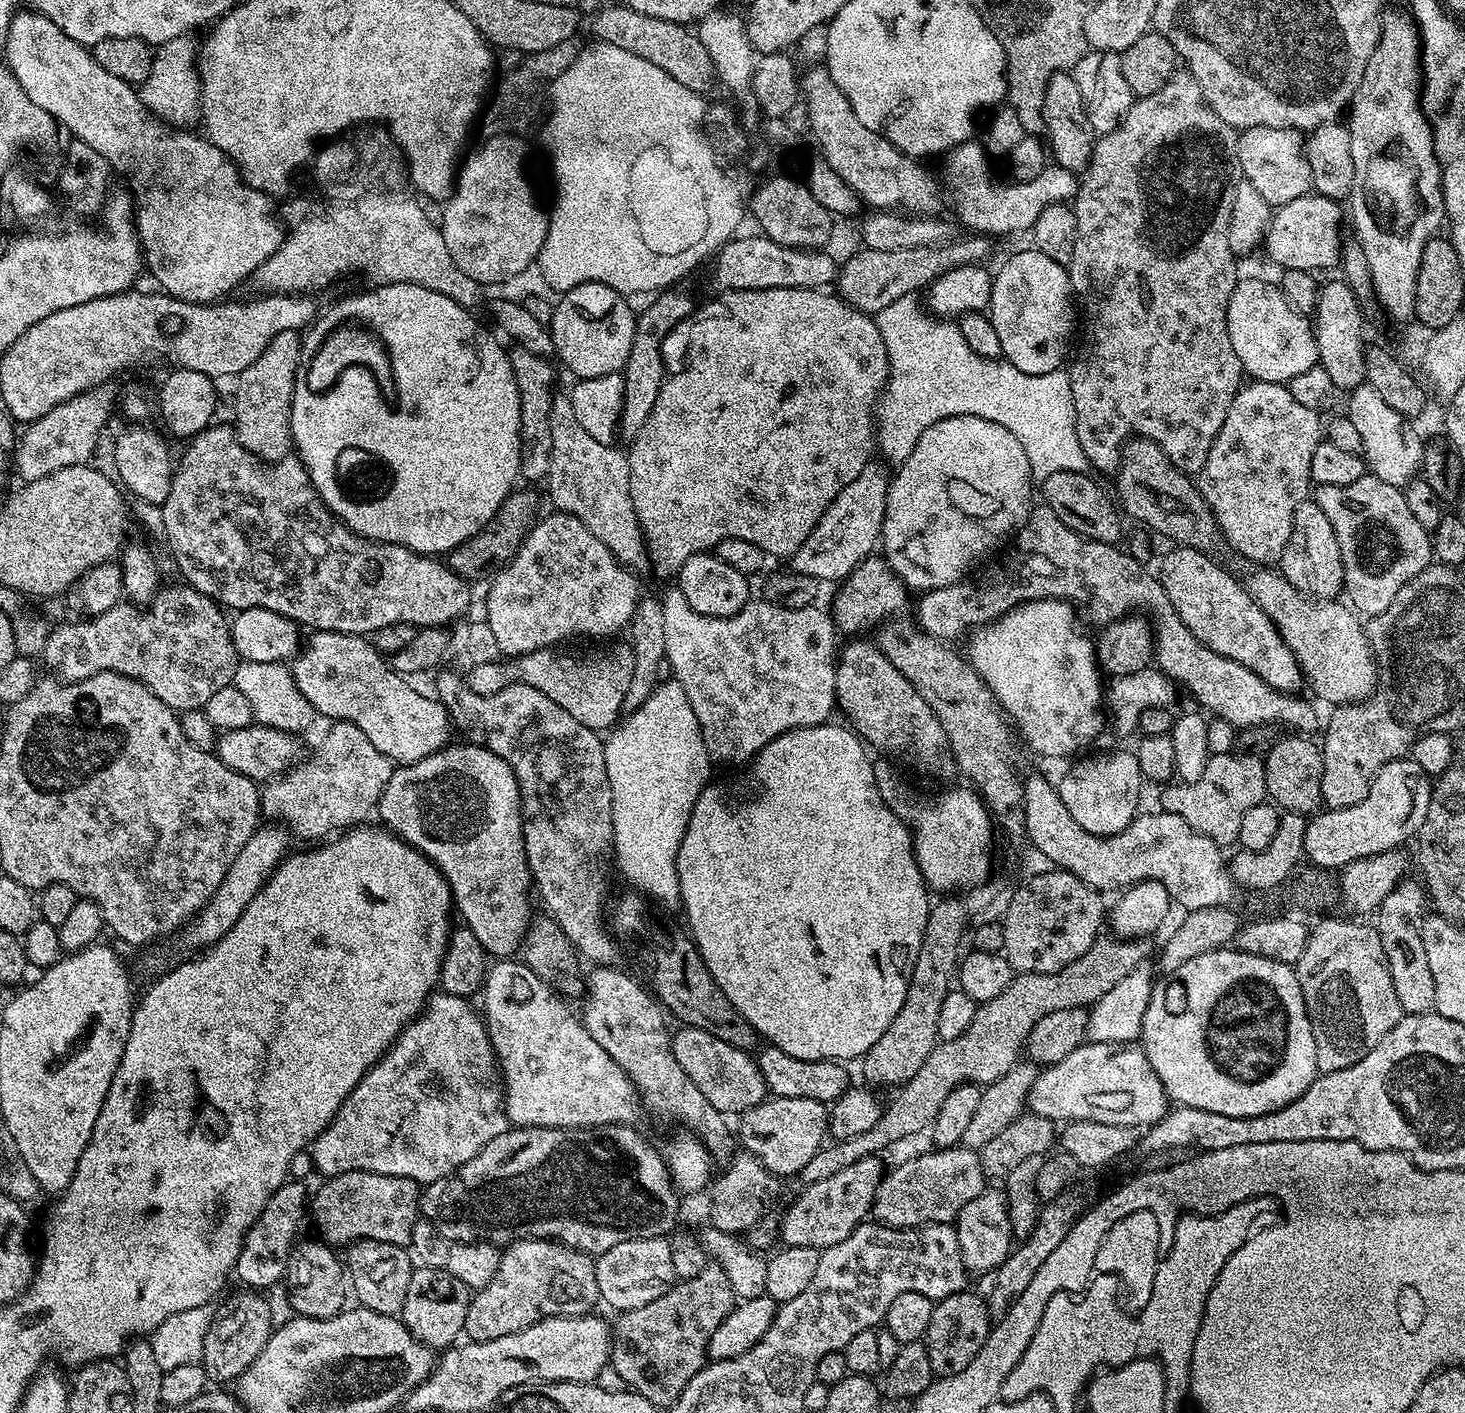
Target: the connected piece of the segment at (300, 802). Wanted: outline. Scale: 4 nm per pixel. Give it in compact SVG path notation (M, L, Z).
M336 722L320 740L312 753L305 755L302 762L288 769L282 776L267 781L260 794L260 811L269 821L279 822L293 837L301 836L308 842L316 842L319 836L331 837L337 830L347 830L359 825L372 811L377 811L384 787L390 782L394 765L386 754L374 750L374 742L358 730L358 726L347 722Z

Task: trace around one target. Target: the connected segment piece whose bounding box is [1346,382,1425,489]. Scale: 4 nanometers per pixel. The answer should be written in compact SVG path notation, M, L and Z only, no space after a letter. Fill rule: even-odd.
M1366 382L1359 388L1353 389L1347 400L1346 414L1350 422L1354 422L1354 430L1358 430L1358 438L1362 438L1362 455L1367 471L1382 478L1382 482L1399 489L1403 489L1404 485L1417 479L1425 441L1420 440L1419 434L1408 425L1411 423L1405 416L1398 414L1398 410L1386 406L1378 390L1374 390Z

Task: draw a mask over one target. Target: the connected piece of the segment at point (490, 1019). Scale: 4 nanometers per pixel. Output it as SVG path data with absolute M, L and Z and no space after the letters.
M516 958L497 959L488 969L488 975L482 989L483 996L482 1015L488 1026L488 1037L492 1043L492 1048L496 1052L496 1062L502 1069L504 1111L507 1112L508 1119L513 1125L526 1128L598 1128L601 1124L627 1124L632 1126L637 1123L635 1121L636 1115L642 1112L642 1101L640 1093L632 1085L632 1079L624 1073L622 1066L618 1066L618 1062L614 1062L614 1058L610 1058L610 1054L606 1054L606 1050L602 1050L602 1046L598 1046L598 1042L594 1042L594 1038L590 1038L581 1017L577 1013L575 1016L564 1005L567 1003L557 993L553 992L550 985L542 982L542 978L538 978L538 974L534 974L534 970L530 970L527 964Z

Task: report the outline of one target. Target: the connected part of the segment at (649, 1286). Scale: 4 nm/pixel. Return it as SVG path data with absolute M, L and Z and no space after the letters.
M662 1236L618 1242L618 1246L610 1246L610 1250L599 1253L594 1263L600 1300L616 1308L617 1313L646 1306L646 1302L662 1298L662 1294L666 1294L666 1290L670 1290L677 1283L674 1261L670 1259L670 1243Z

